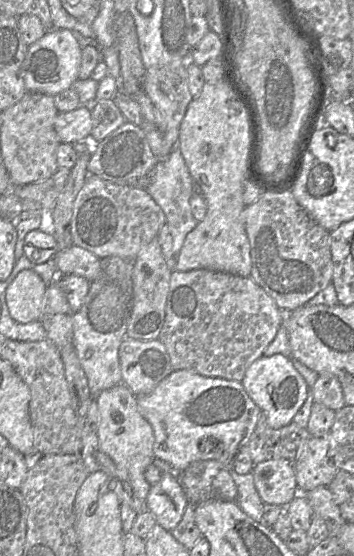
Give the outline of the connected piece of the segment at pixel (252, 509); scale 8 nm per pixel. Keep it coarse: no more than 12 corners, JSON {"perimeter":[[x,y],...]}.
{"perimeter":[[231,470],[237,487],[235,502],[261,524],[264,503],[254,486],[252,472]]}

